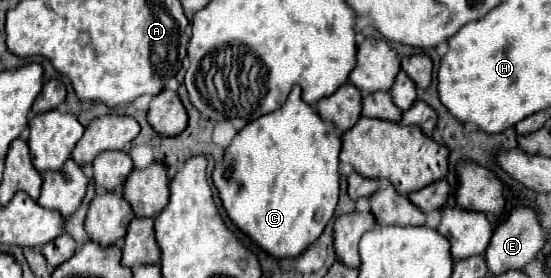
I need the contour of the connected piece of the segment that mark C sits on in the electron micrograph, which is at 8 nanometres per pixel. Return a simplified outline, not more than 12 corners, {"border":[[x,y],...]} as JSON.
{"border":[[294,85],[212,179],[274,257],[324,231],[340,133]]}

